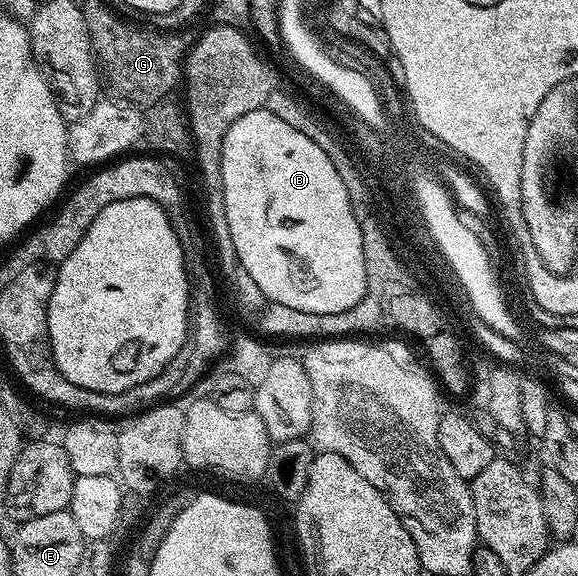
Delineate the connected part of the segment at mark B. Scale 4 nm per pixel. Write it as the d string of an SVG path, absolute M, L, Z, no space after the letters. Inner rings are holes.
M270 117L233 120L221 149L225 215L240 265L265 299L301 313L341 313L353 309L365 293L367 270L362 233L350 205L341 175L331 171L319 147L311 147L291 127L277 125Z

